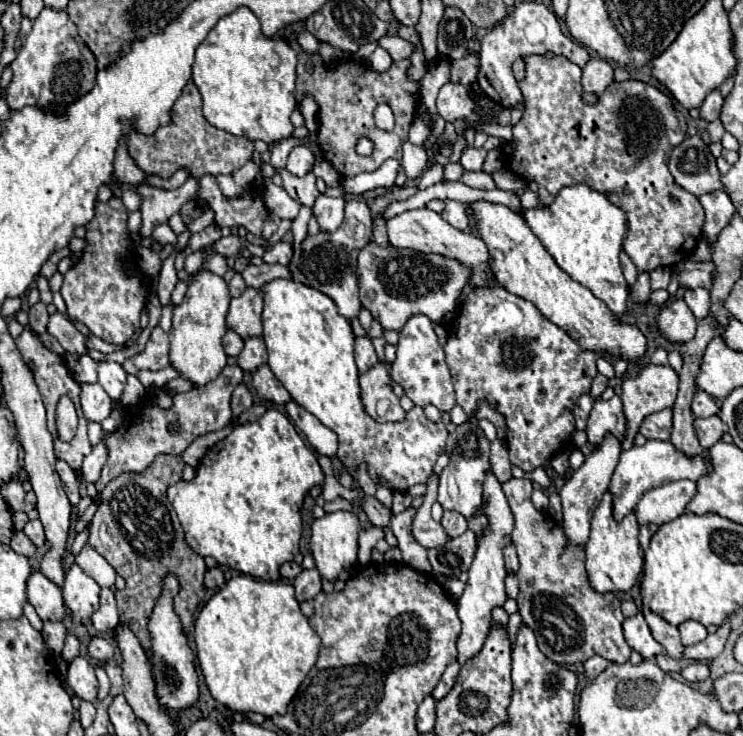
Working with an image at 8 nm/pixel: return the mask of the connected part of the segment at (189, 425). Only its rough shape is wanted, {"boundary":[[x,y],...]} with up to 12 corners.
{"boundary":[[239,366],[103,432],[101,492],[231,422]]}

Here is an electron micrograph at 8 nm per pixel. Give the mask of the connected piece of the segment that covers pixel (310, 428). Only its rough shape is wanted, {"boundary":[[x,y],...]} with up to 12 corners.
{"boundary":[[297,402],[287,412],[317,454],[337,454],[337,434]]}

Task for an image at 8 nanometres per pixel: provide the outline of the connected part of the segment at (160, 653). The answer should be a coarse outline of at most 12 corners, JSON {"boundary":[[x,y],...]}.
{"boundary":[[179,582],[149,618],[149,662],[169,714],[199,698],[193,652],[173,610]]}

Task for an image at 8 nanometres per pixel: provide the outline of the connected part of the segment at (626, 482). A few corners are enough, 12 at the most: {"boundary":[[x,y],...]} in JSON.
{"boundary":[[647,440],[621,452],[611,476],[621,522],[645,490],[709,472],[705,454],[685,458]]}

